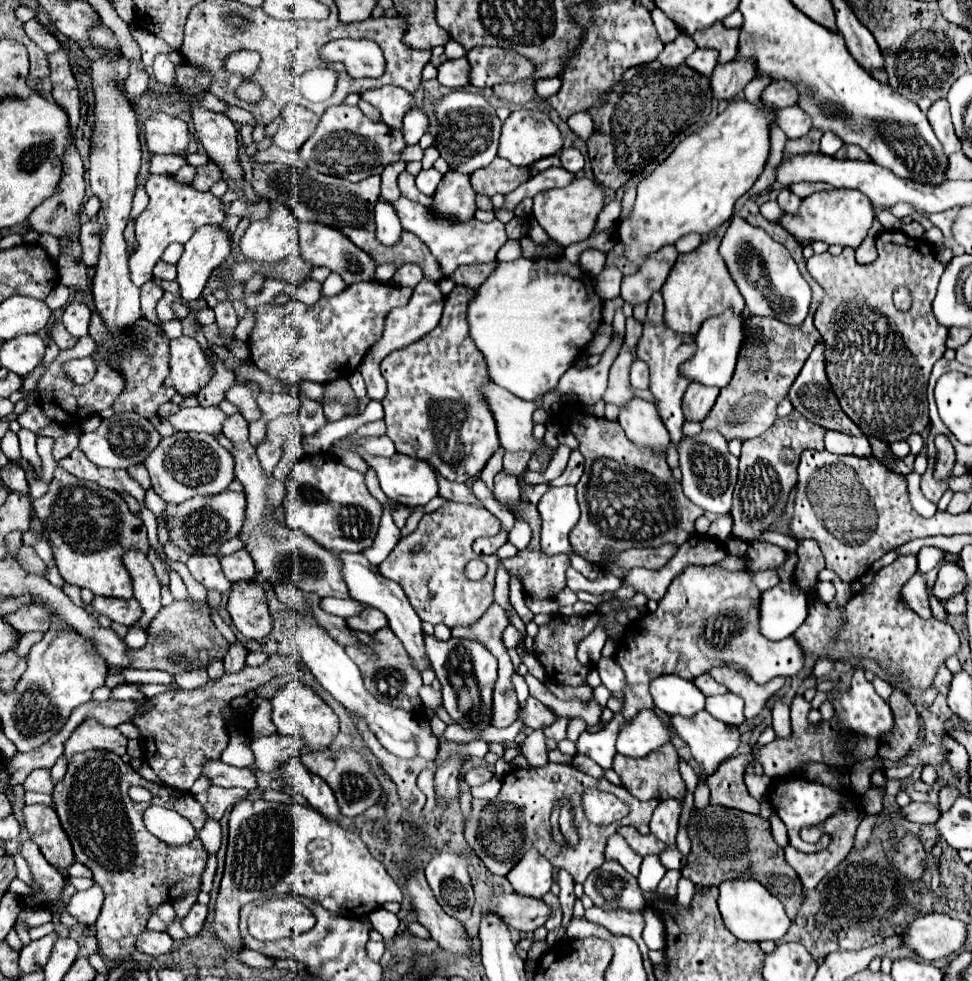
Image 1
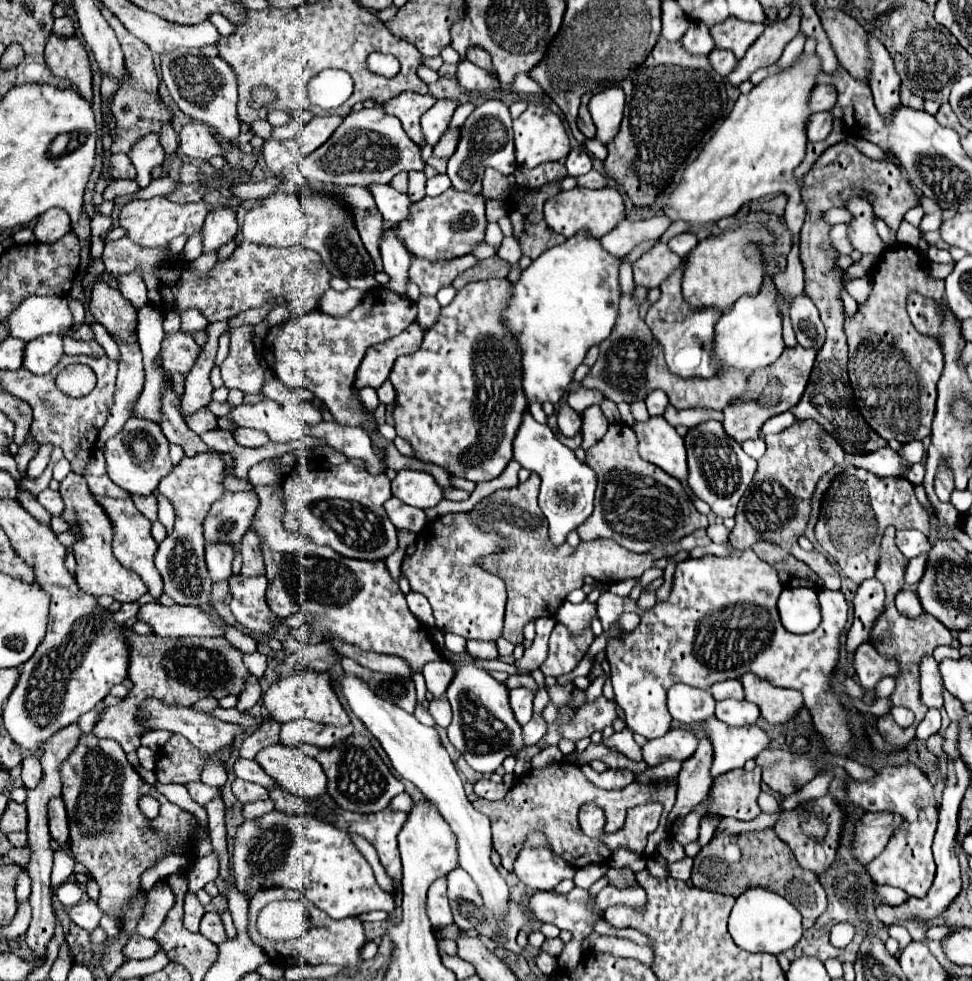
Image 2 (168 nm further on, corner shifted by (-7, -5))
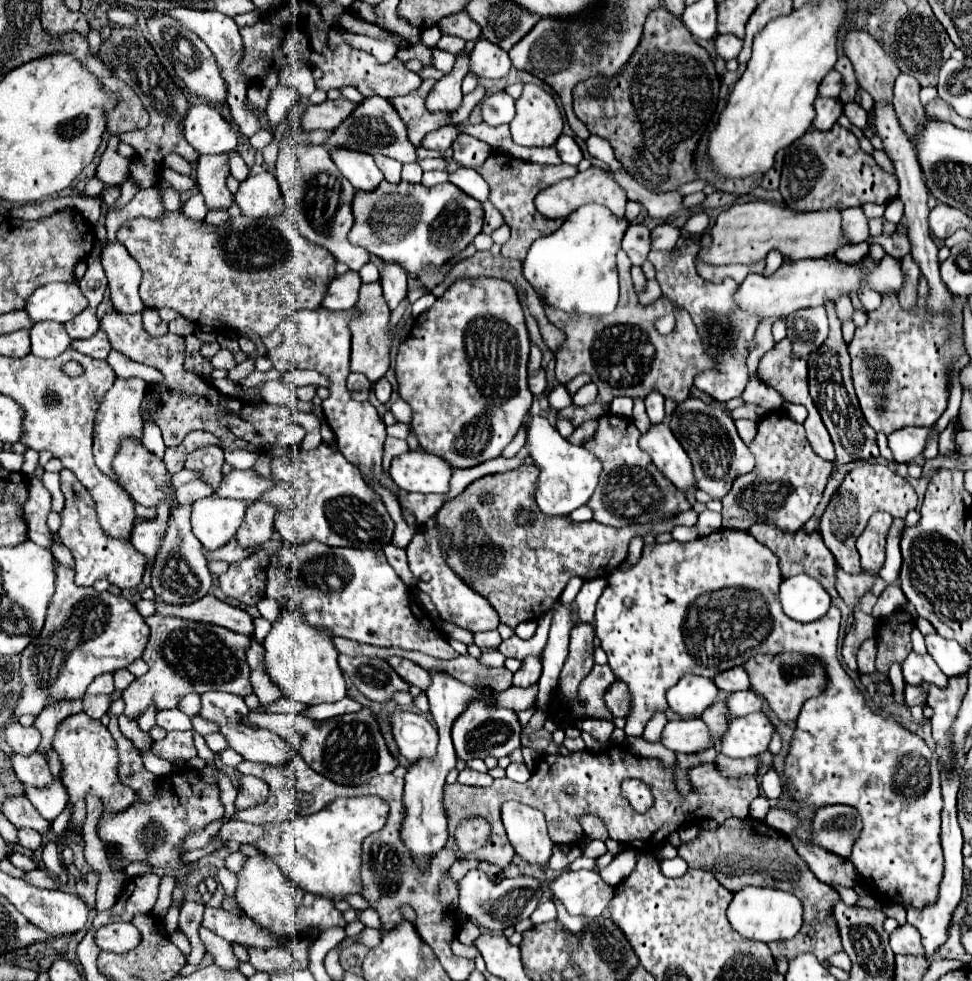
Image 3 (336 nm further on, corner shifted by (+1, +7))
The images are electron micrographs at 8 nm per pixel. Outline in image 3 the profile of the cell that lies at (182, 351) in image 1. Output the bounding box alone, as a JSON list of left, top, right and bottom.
[142,309,168,337]

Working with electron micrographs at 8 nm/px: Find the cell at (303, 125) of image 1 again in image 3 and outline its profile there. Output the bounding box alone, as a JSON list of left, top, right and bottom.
[304,99,358,131]

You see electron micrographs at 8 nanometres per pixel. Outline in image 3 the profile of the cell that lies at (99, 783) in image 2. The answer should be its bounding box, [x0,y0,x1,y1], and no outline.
[52,713,138,833]

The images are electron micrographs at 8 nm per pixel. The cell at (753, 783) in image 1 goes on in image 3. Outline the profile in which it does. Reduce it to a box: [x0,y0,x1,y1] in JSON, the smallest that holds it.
[750,795,770,821]

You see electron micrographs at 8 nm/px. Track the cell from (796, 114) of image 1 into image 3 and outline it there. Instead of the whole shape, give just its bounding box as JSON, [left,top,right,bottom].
[812,97,844,131]

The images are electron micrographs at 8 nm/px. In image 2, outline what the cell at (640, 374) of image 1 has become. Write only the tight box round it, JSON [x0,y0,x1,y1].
[646,389,668,415]

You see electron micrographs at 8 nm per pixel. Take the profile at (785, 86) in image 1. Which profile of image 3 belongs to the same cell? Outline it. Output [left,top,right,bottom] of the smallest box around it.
[820,71,844,97]

